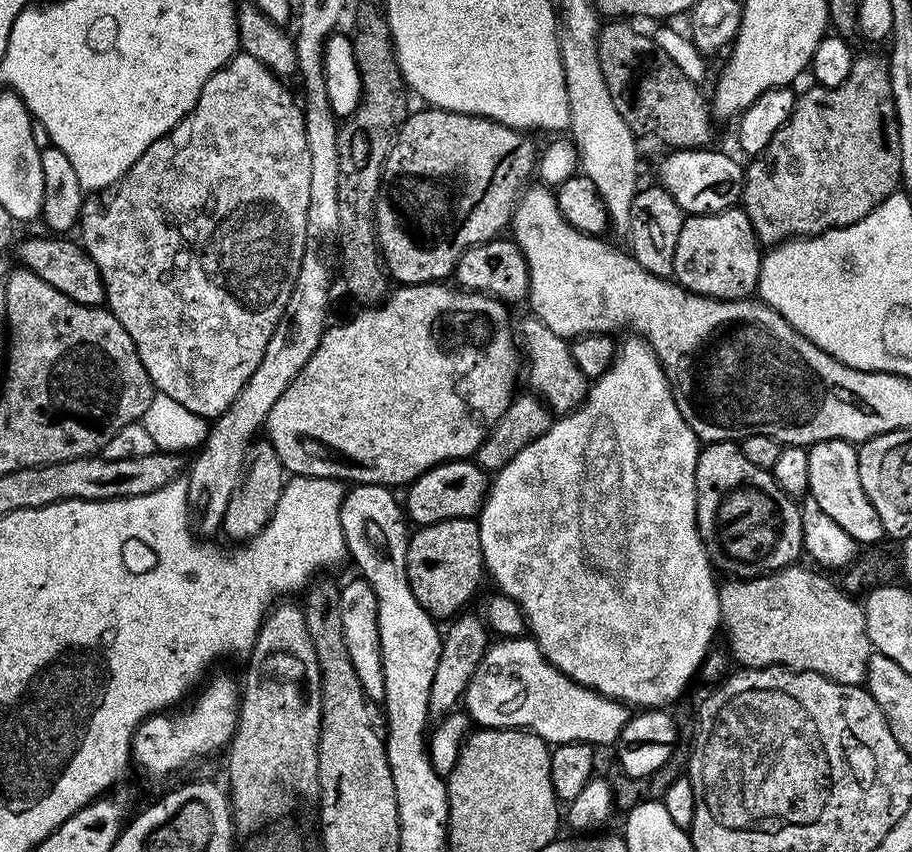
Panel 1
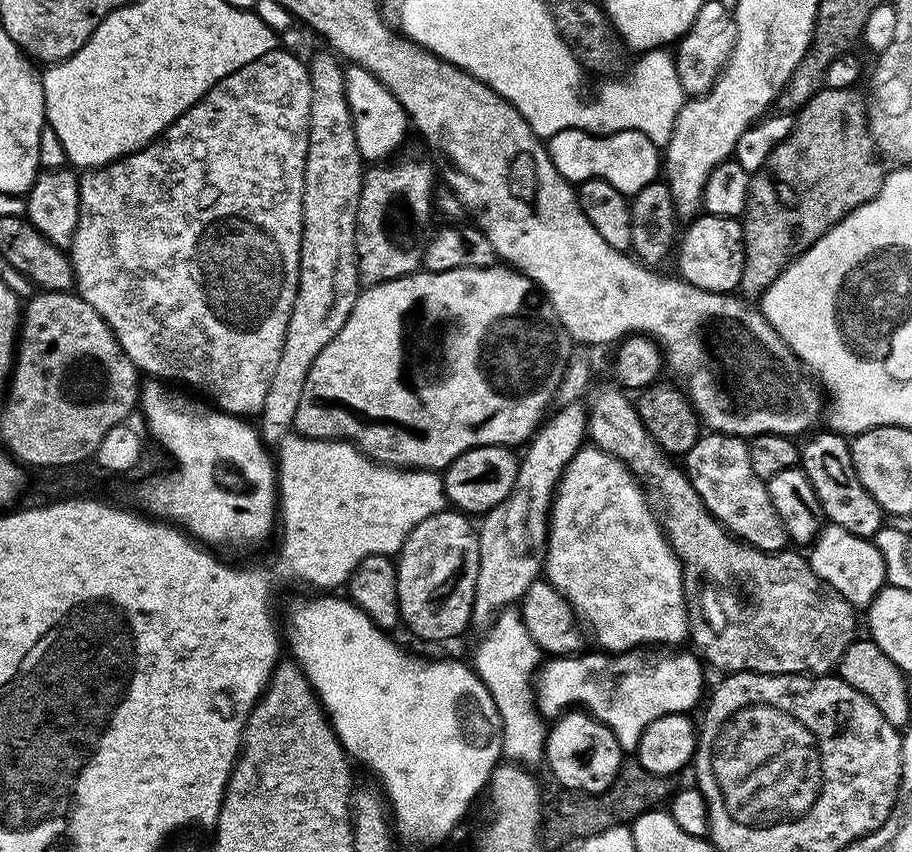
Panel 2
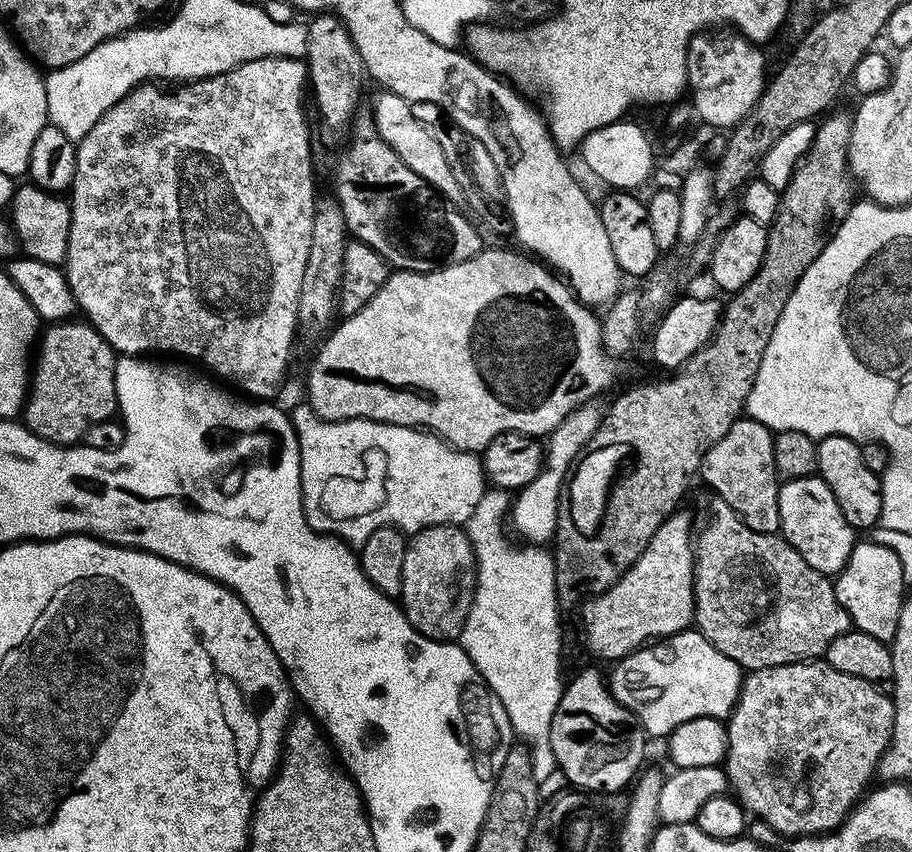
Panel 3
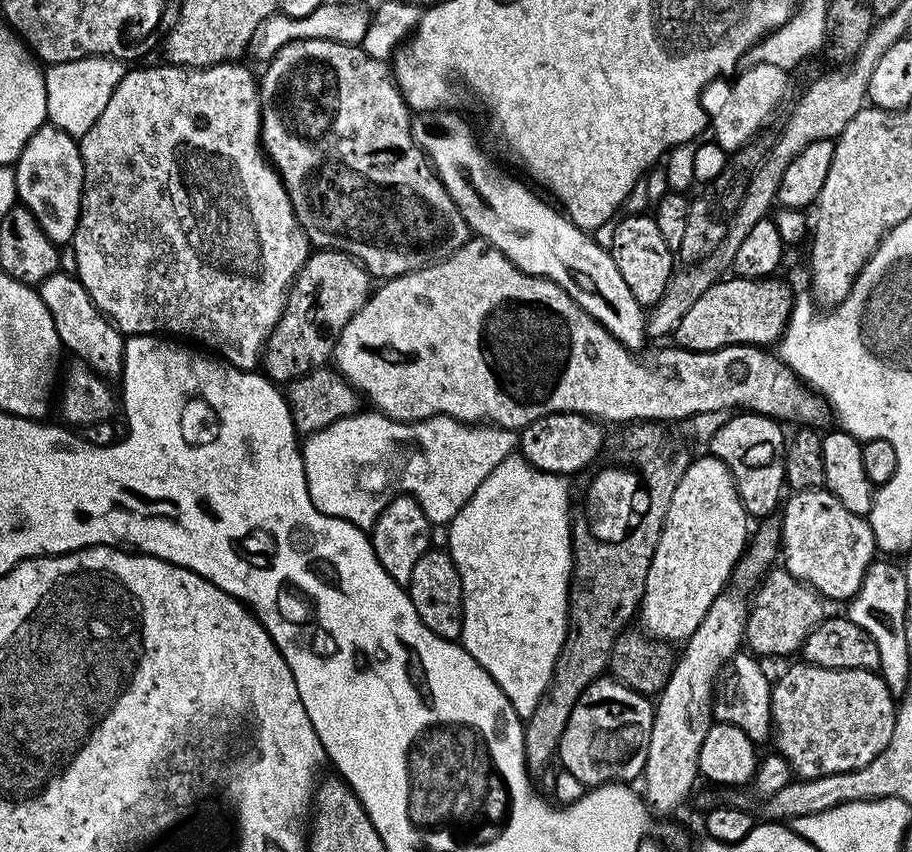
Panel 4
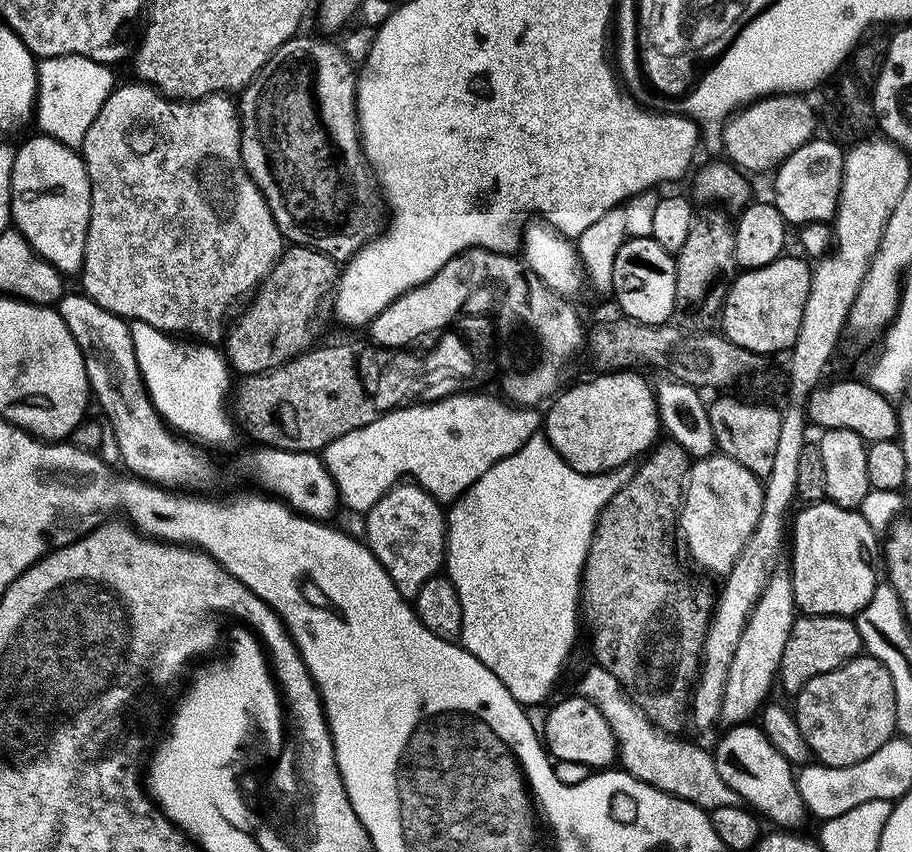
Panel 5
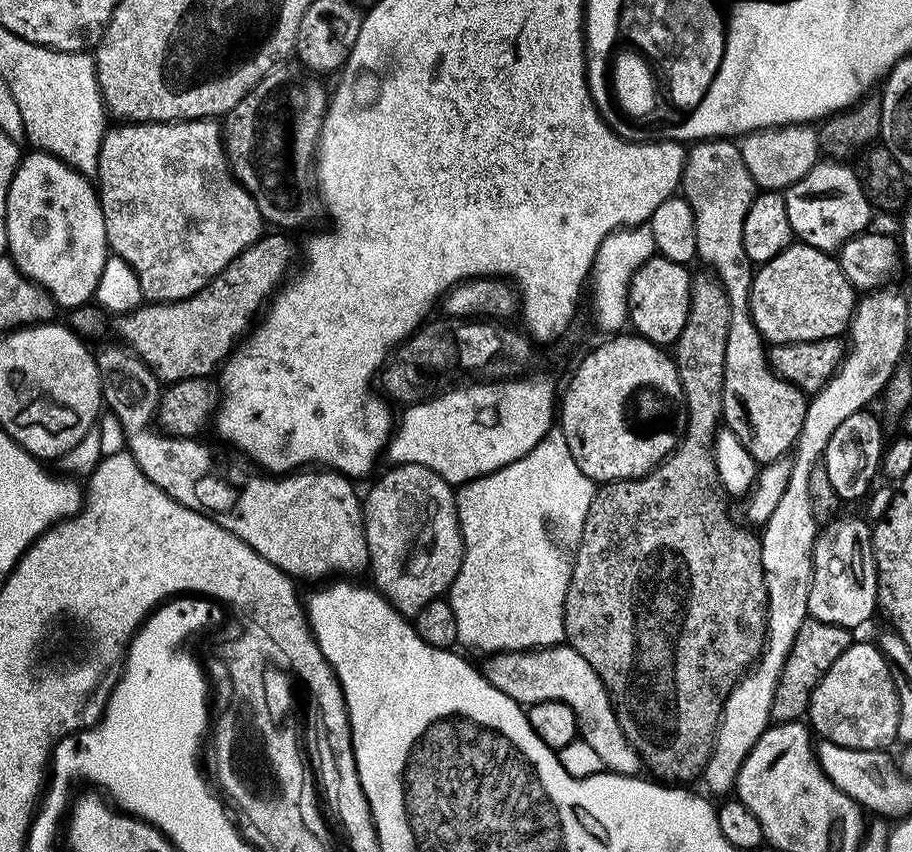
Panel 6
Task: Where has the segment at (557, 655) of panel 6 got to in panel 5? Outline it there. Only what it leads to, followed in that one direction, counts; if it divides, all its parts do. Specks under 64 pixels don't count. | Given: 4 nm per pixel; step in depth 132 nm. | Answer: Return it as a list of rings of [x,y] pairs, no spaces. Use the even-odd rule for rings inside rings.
[[[591,666],[580,676],[579,695],[585,696],[598,710],[606,722],[610,722],[610,730],[614,730],[618,764],[623,771],[634,778],[638,778],[647,785],[652,785],[666,794],[688,800],[711,813],[718,810],[718,806],[738,806],[742,803],[740,795],[722,779],[718,774],[715,755],[696,744],[686,744],[680,738],[673,738],[661,728],[655,728],[636,708],[636,703],[631,696],[624,693],[623,686],[605,668]]]

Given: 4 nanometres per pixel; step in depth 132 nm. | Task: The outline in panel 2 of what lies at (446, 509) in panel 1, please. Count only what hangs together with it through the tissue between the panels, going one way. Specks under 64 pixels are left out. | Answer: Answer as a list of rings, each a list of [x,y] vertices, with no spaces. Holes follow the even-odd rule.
[[[502,444],[478,446],[474,450],[466,450],[458,458],[454,458],[447,468],[443,469],[444,486],[453,509],[465,514],[483,514],[498,506],[510,494],[520,473],[520,460],[511,447]]]

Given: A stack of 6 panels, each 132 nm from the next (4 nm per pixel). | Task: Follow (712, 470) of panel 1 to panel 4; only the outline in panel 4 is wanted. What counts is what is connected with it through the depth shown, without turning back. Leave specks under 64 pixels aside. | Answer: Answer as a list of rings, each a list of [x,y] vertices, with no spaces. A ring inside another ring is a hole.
[[[741,411],[734,414],[721,429],[714,434],[710,443],[711,455],[719,458],[727,466],[730,474],[736,483],[736,489],[740,495],[742,506],[752,518],[768,518],[773,515],[772,512],[781,505],[782,495],[780,491],[785,491],[784,473],[786,471],[786,457],[784,454],[784,445],[786,437],[779,423],[773,420],[771,416],[760,416],[757,412]]]

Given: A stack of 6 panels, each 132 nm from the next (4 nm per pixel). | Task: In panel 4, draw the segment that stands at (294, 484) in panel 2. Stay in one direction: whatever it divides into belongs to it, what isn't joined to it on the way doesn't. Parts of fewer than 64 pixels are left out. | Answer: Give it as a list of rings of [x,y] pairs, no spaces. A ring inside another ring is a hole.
[[[361,410],[322,430],[311,433],[303,441],[304,473],[308,493],[328,516],[342,518],[354,526],[371,529],[378,514],[393,496],[412,496],[422,506],[428,521],[434,526],[446,526],[466,506],[466,502],[486,482],[490,470],[498,466],[518,448],[518,436],[511,428],[498,428],[487,422],[466,424],[449,416],[431,416],[425,420],[391,420],[375,410]]]

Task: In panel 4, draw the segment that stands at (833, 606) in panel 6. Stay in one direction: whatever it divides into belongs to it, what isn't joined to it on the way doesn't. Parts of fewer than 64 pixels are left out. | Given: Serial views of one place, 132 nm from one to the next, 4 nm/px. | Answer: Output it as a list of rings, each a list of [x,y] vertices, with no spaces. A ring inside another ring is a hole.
[[[815,488],[805,492],[792,492],[783,501],[782,512],[784,516],[780,520],[780,539],[782,541],[782,564],[794,578],[811,586],[814,591],[820,593],[825,601],[844,600],[851,601],[852,597],[862,586],[864,575],[872,565],[877,555],[876,539],[872,533],[872,527],[867,519],[858,514],[850,514],[834,494],[824,488]]]

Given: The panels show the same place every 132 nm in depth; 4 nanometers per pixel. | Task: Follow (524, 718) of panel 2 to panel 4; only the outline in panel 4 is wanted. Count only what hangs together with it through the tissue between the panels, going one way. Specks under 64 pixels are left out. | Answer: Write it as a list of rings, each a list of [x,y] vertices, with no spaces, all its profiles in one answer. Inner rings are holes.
[[[513,454],[498,462],[494,470],[490,470],[486,482],[482,482],[482,486],[474,490],[466,506],[462,506],[462,510],[458,510],[458,514],[454,514],[454,518],[446,525],[448,532],[446,550],[452,555],[464,591],[464,621],[460,640],[464,649],[478,662],[478,666],[482,666],[482,670],[486,670],[486,674],[490,674],[490,678],[498,682],[502,694],[510,698],[510,706],[514,706],[514,710],[522,718],[534,714],[534,706],[538,706],[538,698],[542,698],[542,694],[548,689],[550,674],[554,674],[554,662],[558,658],[558,650],[562,650],[562,642],[566,638],[568,629],[568,587],[572,585],[572,517],[574,515],[574,508],[571,508],[572,500],[568,497],[568,483],[565,477],[538,470],[523,456]]]

